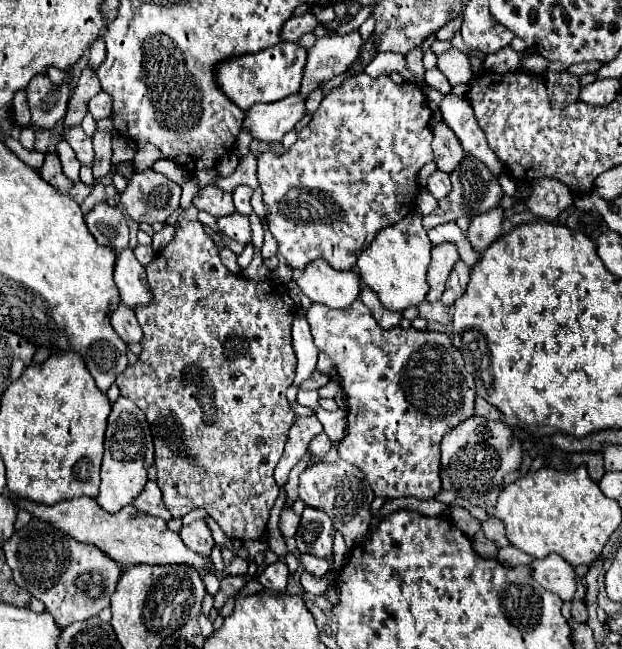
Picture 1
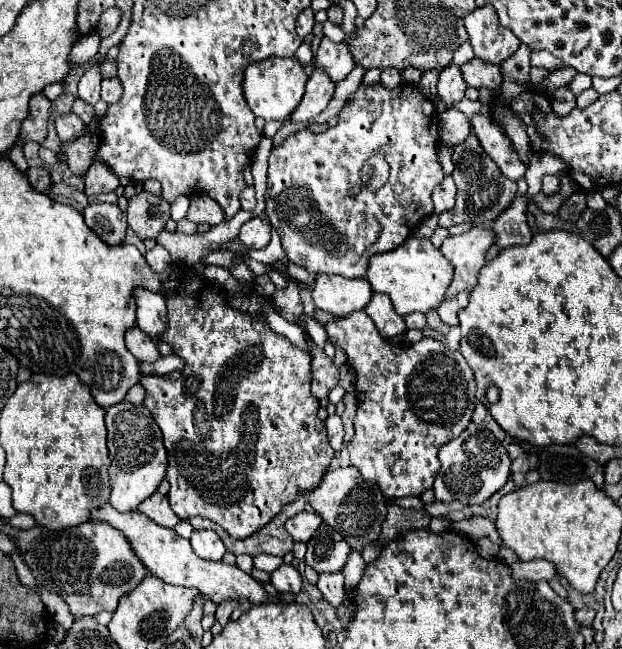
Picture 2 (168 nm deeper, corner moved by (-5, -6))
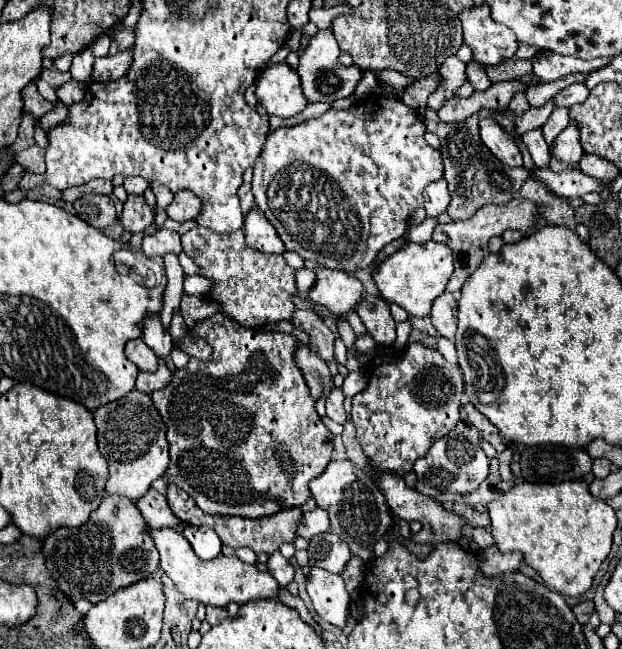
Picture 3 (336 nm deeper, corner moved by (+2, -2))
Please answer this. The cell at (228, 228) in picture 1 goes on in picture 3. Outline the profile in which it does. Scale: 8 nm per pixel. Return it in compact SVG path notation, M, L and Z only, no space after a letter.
M257 208L245 214L243 232L245 232L245 242L259 252L273 252L273 254L285 252L285 246L281 244L281 238L277 236L275 228Z

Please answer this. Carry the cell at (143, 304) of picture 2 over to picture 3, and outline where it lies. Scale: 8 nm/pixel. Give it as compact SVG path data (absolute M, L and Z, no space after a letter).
M147 314L147 316L143 318L143 340L145 340L145 344L147 344L159 358L165 358L167 364L169 364L169 368L171 368L171 372L175 372L175 366L173 366L173 362L171 362L171 358L169 358L169 352L171 352L171 348L173 348L171 336L169 336L167 330L163 328L163 324L161 324L161 320L159 320L157 314Z

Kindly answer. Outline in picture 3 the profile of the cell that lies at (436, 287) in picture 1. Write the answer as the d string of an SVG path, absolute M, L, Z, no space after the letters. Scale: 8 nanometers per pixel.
M511 200L509 204L503 204L503 206L485 206L469 220L457 220L457 222L449 222L449 224L439 224L435 228L435 232L433 232L433 240L449 246L453 250L453 262L455 262L455 272L451 274L445 290L449 290L449 292L459 292L461 290L465 280L481 264L483 256L489 254L489 250L487 250L489 238L501 236L505 230L527 232L535 224L535 220L537 220L535 204L529 204L529 200L521 200L521 202Z

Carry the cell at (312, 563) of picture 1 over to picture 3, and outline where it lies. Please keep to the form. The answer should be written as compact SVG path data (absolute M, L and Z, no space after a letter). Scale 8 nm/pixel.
M311 568L307 576L307 592L321 620L337 628L345 626L349 594L339 574L331 574L321 568Z

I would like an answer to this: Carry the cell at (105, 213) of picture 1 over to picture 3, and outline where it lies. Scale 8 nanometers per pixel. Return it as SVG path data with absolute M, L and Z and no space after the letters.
M101 194L81 196L79 200L75 200L73 208L83 222L91 224L97 230L103 230L117 222L117 212L109 196L101 196Z

